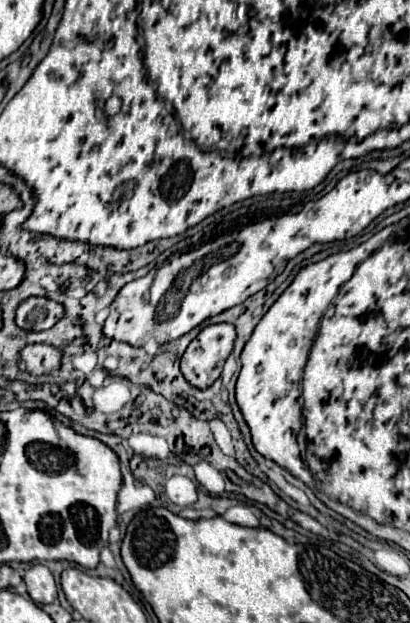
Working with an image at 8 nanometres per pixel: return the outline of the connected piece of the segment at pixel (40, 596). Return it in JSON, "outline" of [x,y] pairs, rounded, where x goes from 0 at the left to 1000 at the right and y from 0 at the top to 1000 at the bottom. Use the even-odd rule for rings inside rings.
{"outline":[[[78,905],[59,918],[59,934],[63,934],[73,960],[88,970],[122,970],[141,953],[137,934],[132,934],[122,915],[112,909],[102,909],[102,905]]]}

